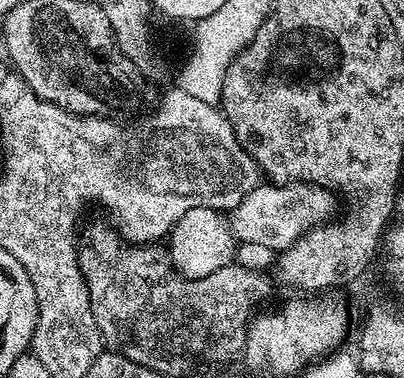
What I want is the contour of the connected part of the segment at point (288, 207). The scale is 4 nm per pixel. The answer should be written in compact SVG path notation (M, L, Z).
M268 182L241 201L229 213L231 232L235 234L240 244L252 243L255 247L264 247L267 251L282 253L287 251L307 231L334 220L336 192L328 187L318 187L312 183L285 183Z

